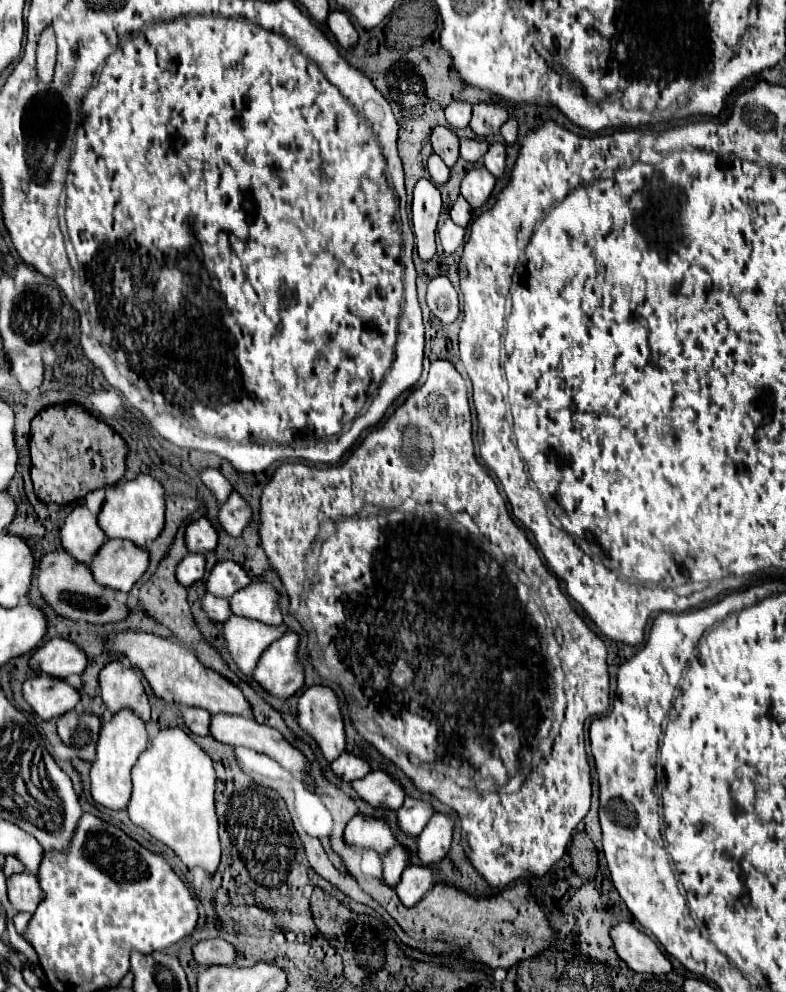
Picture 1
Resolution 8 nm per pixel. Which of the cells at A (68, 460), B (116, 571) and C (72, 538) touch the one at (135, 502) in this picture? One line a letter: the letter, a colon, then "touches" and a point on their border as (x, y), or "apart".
A: touches (115, 483)
B: touches (128, 540)
C: touches (101, 527)

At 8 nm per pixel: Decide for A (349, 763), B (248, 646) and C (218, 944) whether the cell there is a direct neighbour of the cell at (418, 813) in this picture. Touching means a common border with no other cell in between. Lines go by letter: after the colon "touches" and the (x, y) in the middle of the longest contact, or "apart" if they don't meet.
A: apart
B: apart
C: apart

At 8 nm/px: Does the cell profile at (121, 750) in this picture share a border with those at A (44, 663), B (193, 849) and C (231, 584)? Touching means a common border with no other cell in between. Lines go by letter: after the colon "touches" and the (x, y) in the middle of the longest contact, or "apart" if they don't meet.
A: apart
B: touches (130, 773)
C: apart

